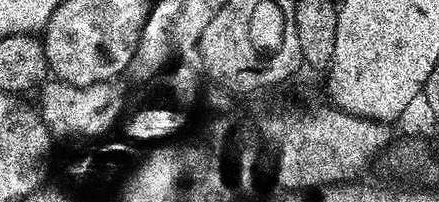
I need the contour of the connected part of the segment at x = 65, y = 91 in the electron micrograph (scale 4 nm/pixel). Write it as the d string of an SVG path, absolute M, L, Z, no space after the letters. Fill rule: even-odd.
M58 79L44 80L38 86L37 112L52 138L63 141L95 141L106 138L111 128L124 116L123 93L111 81L98 81L85 87L70 85ZM120 116L120 117L119 117ZM104 136L104 137L103 137ZM98 137L103 137L99 138Z

